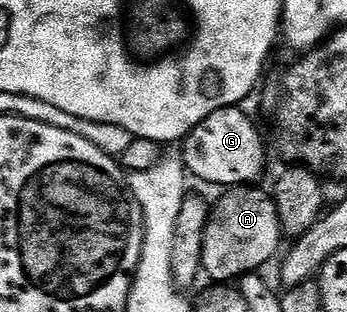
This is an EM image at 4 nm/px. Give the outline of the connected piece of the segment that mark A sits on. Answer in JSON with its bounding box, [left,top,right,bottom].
[202,185,284,285]

